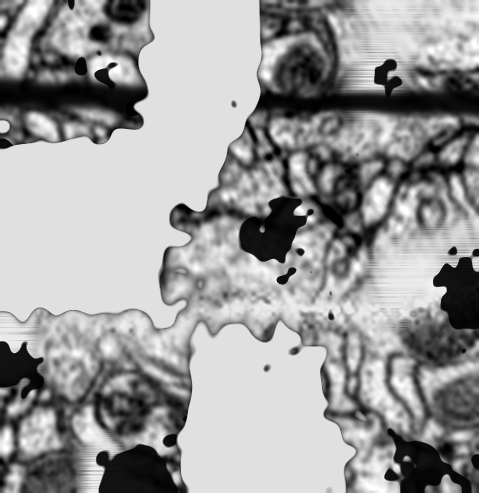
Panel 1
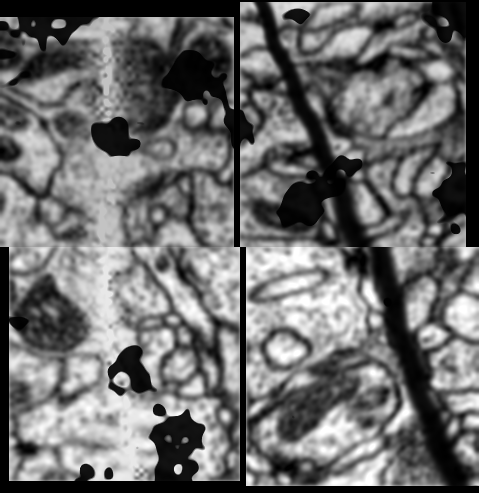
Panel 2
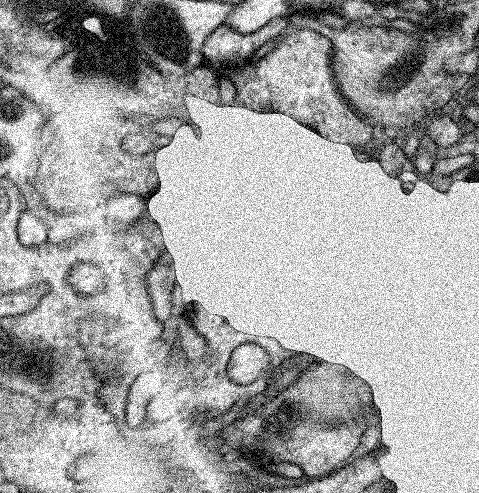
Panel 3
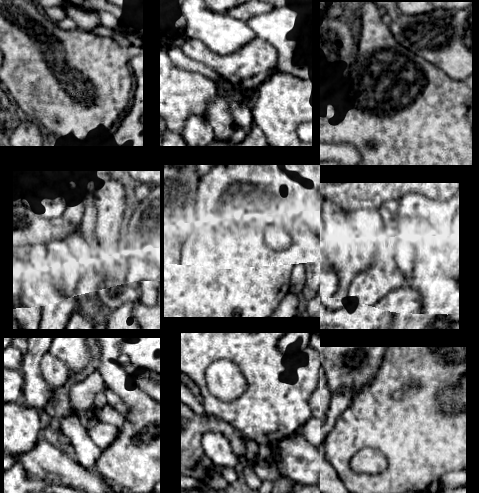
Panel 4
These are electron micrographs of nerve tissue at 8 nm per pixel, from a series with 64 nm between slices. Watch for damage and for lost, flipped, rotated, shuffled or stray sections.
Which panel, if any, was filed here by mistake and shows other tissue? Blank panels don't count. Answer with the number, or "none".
none

